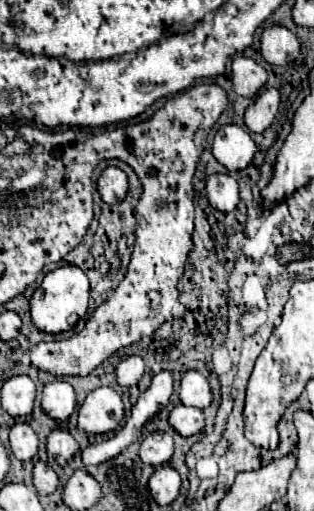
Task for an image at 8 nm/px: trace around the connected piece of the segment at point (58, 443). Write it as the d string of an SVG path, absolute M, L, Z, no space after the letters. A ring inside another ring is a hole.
M53 429L49 435L47 435L47 455L51 461L59 463L59 465L65 465L73 459L75 451L79 449L79 443L71 437L69 431L63 431L63 429Z

